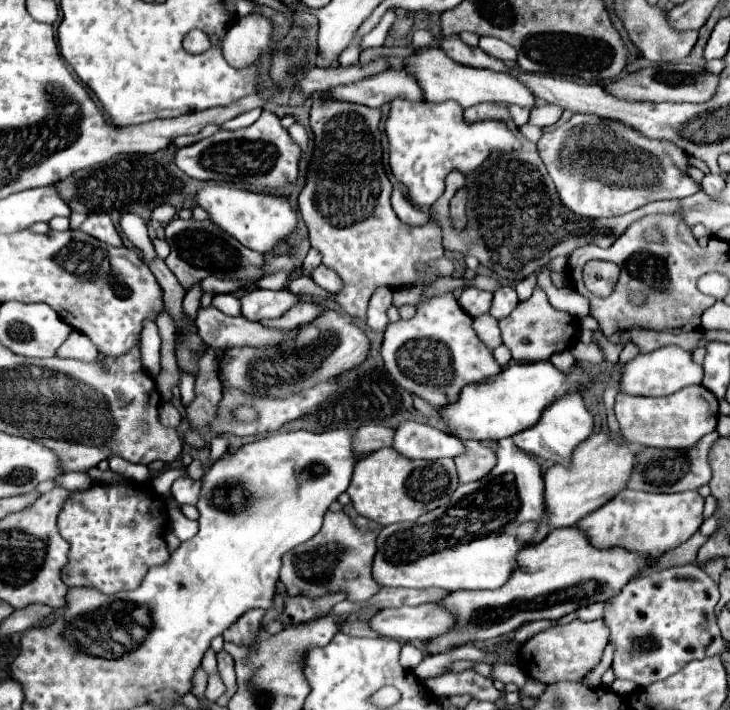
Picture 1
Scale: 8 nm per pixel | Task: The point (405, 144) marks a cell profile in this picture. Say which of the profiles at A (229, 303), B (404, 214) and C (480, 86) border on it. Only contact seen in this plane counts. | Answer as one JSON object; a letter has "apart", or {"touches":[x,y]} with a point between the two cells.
{"A":"apart","B":{"touches":[410,200]},"C":{"touches":[445,100]}}

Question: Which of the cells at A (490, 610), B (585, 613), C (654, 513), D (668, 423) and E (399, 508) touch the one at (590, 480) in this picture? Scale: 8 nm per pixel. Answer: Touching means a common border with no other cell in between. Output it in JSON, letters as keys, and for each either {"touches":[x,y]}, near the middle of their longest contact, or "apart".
{"A":{"touches":[563,526]},"B":"apart","C":{"touches":[599,506]},"D":{"touches":[627,442]},"E":"apart"}

